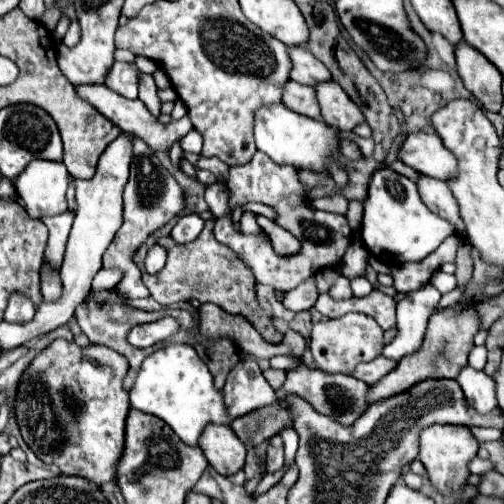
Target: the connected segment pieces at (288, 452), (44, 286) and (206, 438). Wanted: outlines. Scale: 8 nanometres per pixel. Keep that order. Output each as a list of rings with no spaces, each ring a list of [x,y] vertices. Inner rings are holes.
[[[286,428],[282,432],[278,432],[278,436],[282,438],[282,444],[284,444],[284,456],[286,456],[286,464],[294,462],[294,454],[296,454],[296,448],[298,448],[298,434],[294,428]]]
[[[46,260],[42,264],[40,270],[40,290],[44,300],[58,300],[58,296],[62,296],[62,278],[60,278],[60,270],[50,266]]]
[[[206,426],[198,446],[206,454],[210,466],[222,476],[232,476],[244,468],[246,448],[230,426]]]

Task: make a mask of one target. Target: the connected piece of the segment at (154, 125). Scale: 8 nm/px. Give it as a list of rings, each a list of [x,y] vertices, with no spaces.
[[[80,84],[80,86],[76,86],[76,92],[78,92],[78,96],[82,96],[82,100],[88,100],[100,114],[104,114],[108,120],[112,120],[124,132],[134,132],[138,138],[142,138],[154,152],[168,150],[172,146],[172,142],[180,140],[182,136],[186,136],[194,128],[190,124],[188,116],[184,116],[180,120],[172,120],[170,124],[160,124],[156,118],[152,118],[152,114],[144,106],[144,102],[140,102],[140,100],[126,100],[124,96],[118,96],[116,92],[106,88],[104,84]]]

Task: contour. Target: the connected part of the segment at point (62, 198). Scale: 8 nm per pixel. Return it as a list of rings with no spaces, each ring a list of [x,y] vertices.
[[[34,160],[26,166],[26,172],[14,180],[20,200],[32,218],[56,216],[68,210],[66,206],[66,188],[68,188],[68,170],[62,162]]]

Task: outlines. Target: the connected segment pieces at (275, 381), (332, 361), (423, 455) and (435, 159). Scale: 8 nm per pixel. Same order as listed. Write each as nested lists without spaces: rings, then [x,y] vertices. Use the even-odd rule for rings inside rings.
[[[268,368],[266,372],[264,372],[264,378],[268,380],[268,384],[274,388],[274,390],[278,390],[282,384],[284,384],[284,380],[286,380],[286,372],[282,372],[282,370],[272,370],[272,368]]]
[[[346,314],[336,320],[322,320],[312,328],[310,350],[318,368],[326,374],[352,374],[360,362],[370,362],[382,354],[384,330],[366,314]]]
[[[434,424],[434,426],[424,428],[420,434],[420,456],[418,458],[426,466],[432,486],[442,496],[452,496],[468,488],[468,478],[470,478],[468,464],[472,458],[476,458],[476,452],[478,452],[478,440],[472,436],[472,432],[466,426]]]
[[[410,134],[398,158],[420,174],[444,182],[458,170],[458,160],[454,160],[454,154],[442,144],[442,140],[438,140],[438,134]]]

